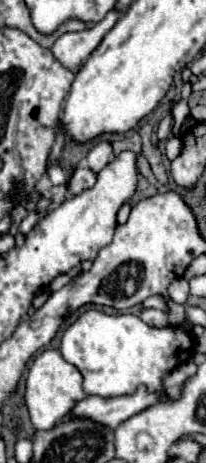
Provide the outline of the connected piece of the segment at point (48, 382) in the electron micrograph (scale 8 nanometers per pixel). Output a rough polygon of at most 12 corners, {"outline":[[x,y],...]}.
{"outline":[[58,350],[28,370],[26,406],[36,430],[54,428],[86,394]]}

